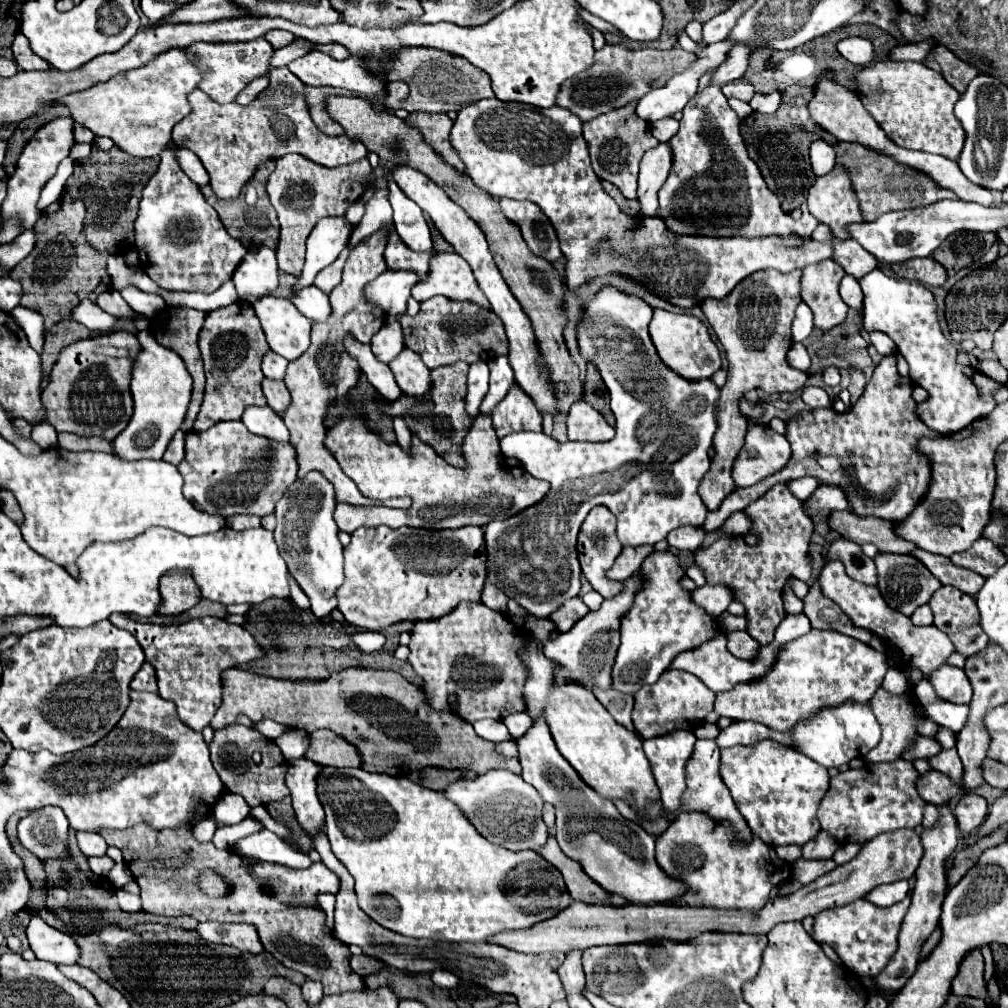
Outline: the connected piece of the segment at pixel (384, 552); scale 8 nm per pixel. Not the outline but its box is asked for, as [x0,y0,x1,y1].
[337,526,485,632]

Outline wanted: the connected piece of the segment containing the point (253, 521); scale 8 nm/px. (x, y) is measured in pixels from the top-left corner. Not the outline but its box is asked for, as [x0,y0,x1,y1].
[227,516,261,530]

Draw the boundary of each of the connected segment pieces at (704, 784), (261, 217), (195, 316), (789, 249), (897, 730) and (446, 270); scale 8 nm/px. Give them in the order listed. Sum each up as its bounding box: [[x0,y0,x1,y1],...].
[[681,740,751,842],[201,160,279,246],[151,308,205,432],[451,98,833,308],[865,688,923,762],[411,252,489,308]]

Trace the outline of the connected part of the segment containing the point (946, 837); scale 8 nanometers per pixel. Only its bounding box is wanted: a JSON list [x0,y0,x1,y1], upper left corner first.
[875,804,957,992]

